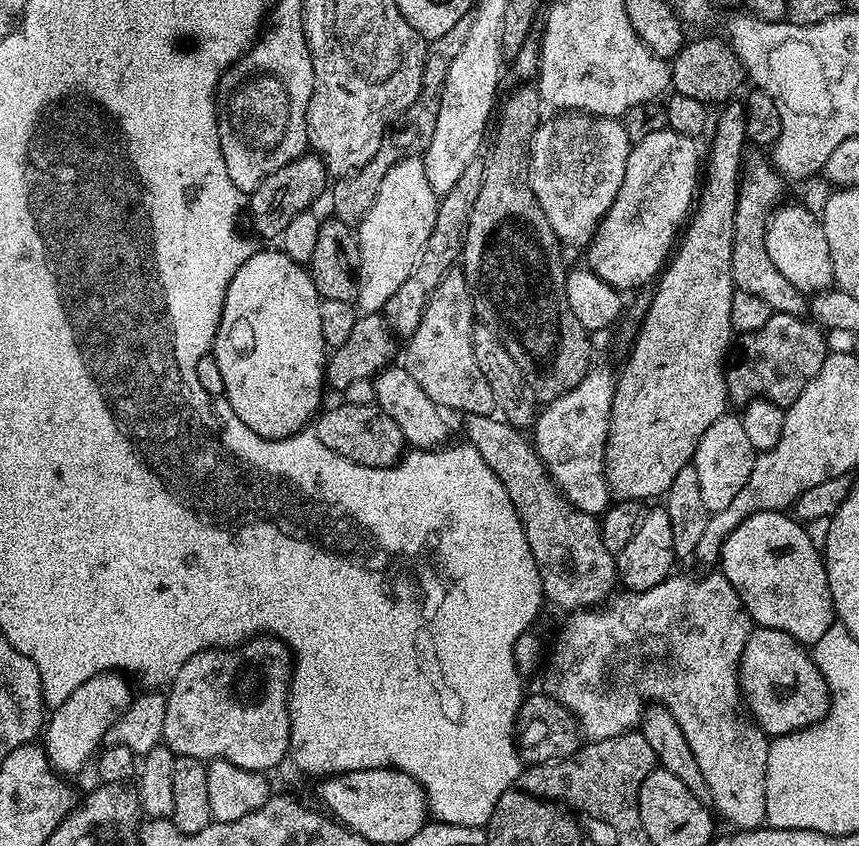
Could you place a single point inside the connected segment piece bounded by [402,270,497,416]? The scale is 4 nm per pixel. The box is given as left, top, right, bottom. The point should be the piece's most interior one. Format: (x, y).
(439, 356)

